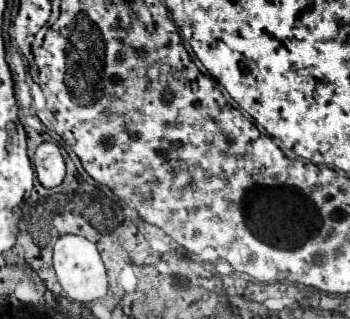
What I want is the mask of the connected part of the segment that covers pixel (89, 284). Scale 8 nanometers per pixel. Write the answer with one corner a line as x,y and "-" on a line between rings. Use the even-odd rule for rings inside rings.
61,237
53,247
53,267
57,273
57,279
67,293
69,299
79,303
89,303
95,299
101,299
107,293
107,275
105,265
101,261
101,255
97,247
87,241
85,237

